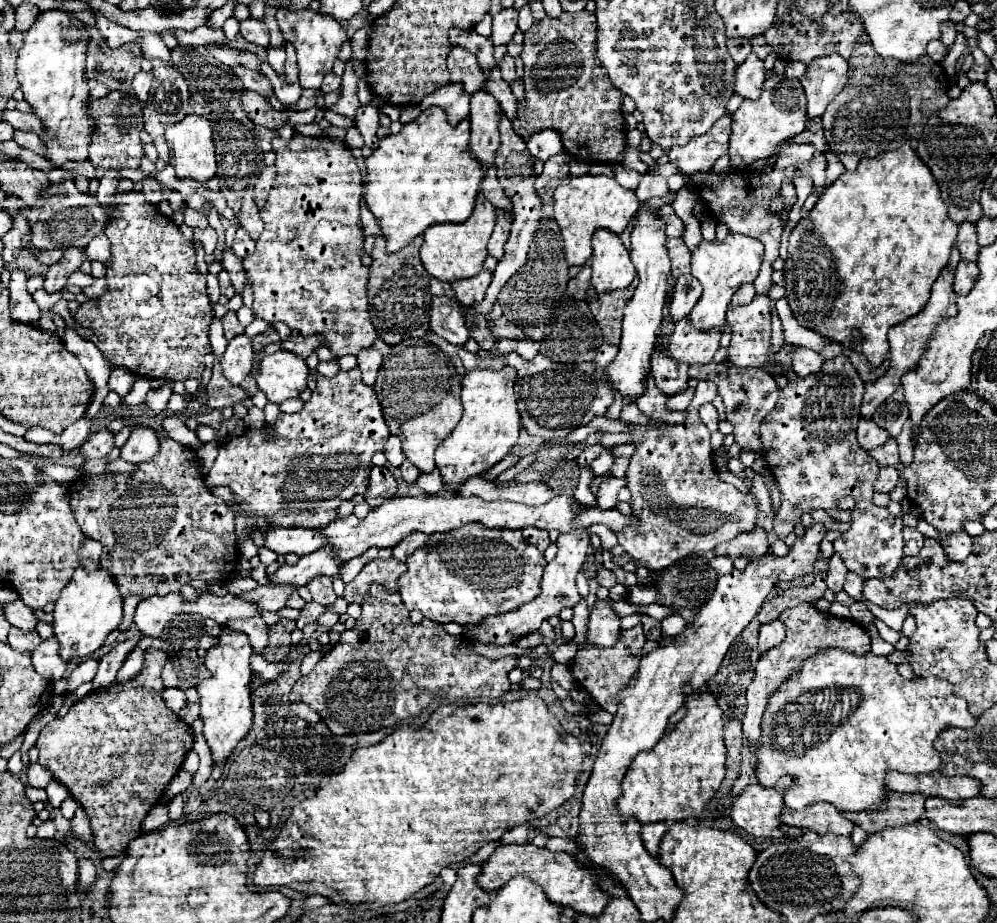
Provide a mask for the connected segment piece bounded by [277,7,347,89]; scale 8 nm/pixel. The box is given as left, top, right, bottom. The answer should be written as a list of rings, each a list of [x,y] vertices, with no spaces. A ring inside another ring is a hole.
[[[279,9],[277,11],[277,21],[279,21],[279,29],[283,33],[283,41],[285,43],[293,43],[297,49],[297,63],[299,63],[299,83],[303,89],[319,89],[323,77],[331,71],[333,61],[339,55],[339,49],[343,45],[343,41],[347,39],[345,29],[341,27],[339,21],[333,21],[333,17],[327,15],[319,15],[311,9],[303,9],[303,11],[287,11],[287,9]]]

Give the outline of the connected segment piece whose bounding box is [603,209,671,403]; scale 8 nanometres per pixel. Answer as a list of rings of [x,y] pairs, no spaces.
[[[641,209],[637,215],[637,225],[631,233],[631,261],[639,275],[639,285],[633,297],[625,305],[623,317],[623,335],[619,343],[619,353],[615,361],[605,369],[603,379],[615,389],[623,401],[633,403],[635,397],[643,395],[647,377],[651,373],[651,355],[657,343],[657,329],[661,325],[661,309],[667,299],[667,275],[671,273],[671,261],[665,247],[665,225],[655,215],[655,211]]]

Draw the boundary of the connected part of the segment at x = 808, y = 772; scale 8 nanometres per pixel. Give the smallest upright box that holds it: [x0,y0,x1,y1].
[755,647,977,811]

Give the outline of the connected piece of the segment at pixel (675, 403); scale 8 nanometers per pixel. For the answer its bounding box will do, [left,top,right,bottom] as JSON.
[667,387,695,411]

